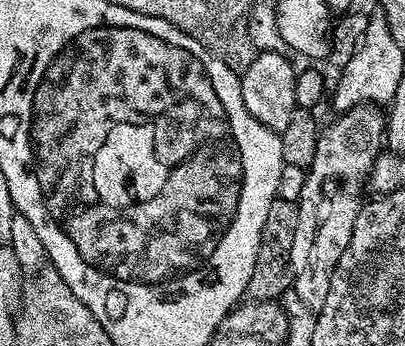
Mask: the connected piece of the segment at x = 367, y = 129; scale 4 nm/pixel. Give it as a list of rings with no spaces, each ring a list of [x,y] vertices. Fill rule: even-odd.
[[[360,104],[348,108],[336,117],[338,120],[317,138],[315,158],[309,163],[305,185],[301,188],[301,200],[296,201],[298,220],[295,226],[294,244],[289,255],[289,269],[293,272],[293,289],[314,314],[321,311],[327,302],[327,290],[331,290],[331,274],[351,242],[351,230],[355,230],[355,218],[359,214],[363,200],[356,196],[357,183],[368,181],[369,172],[375,166],[387,140],[387,116],[378,105]]]

